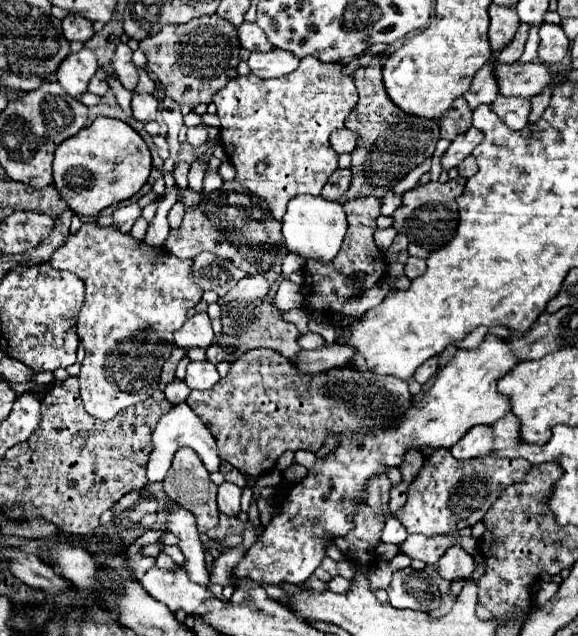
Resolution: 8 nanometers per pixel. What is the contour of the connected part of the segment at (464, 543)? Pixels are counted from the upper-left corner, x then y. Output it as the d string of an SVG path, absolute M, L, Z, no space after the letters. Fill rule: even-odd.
M409 535L401 543L401 551L413 559L421 559L427 565L435 565L439 557L447 551L447 547L461 545L469 555L475 553L477 541L465 535L437 535L437 537L423 537L423 535Z

